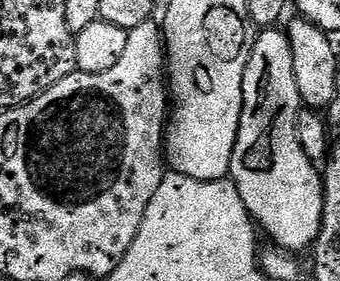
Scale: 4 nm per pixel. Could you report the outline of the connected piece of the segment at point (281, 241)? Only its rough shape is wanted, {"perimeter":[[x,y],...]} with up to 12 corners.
{"perimeter":[[288,34],[246,63],[230,179],[277,248],[321,229]]}

